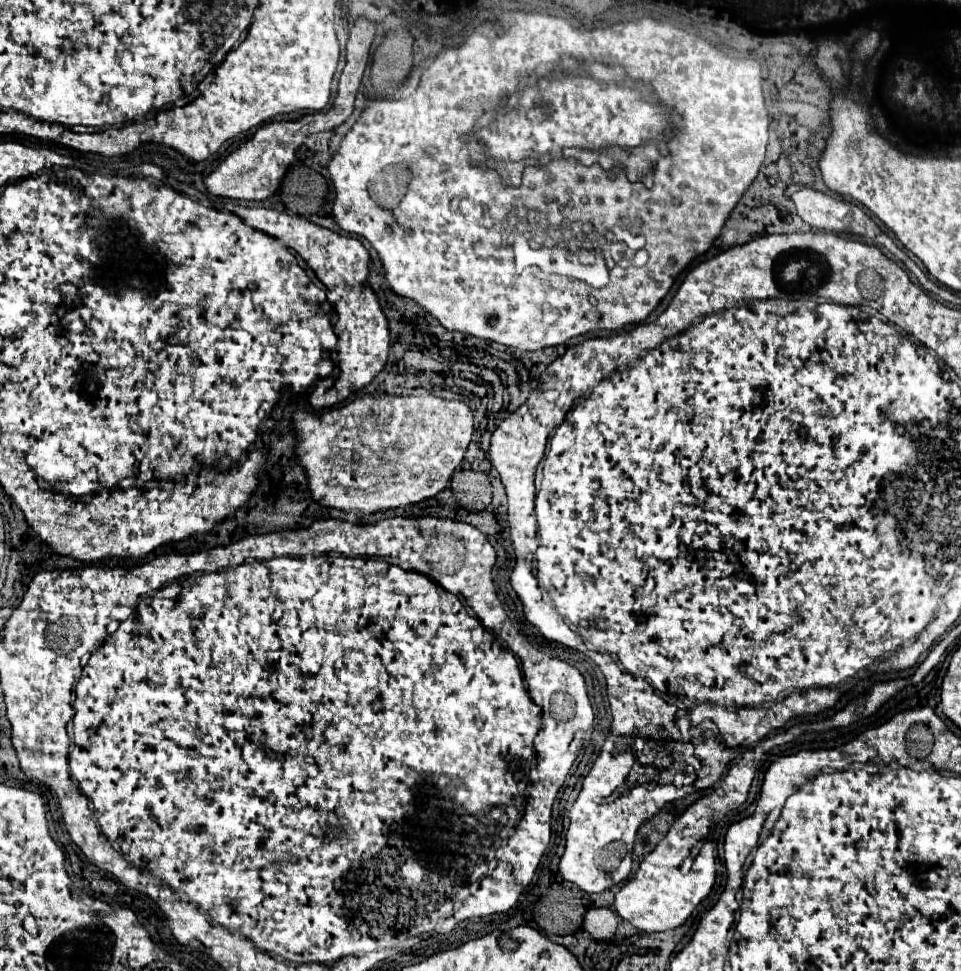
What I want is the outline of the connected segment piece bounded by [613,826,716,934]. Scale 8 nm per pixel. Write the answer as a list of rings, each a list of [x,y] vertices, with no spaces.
[[[671,826],[669,834],[657,844],[657,848],[653,852],[649,852],[647,856],[643,856],[635,876],[615,894],[613,910],[623,920],[627,920],[631,926],[635,926],[637,930],[647,932],[647,934],[679,928],[691,916],[691,912],[697,908],[697,904],[709,896],[716,880],[715,859],[711,856],[704,856],[702,853],[693,860],[691,872],[681,874],[681,870],[679,870],[681,863],[689,856],[689,850],[697,842],[699,840],[675,840],[675,826]]]

